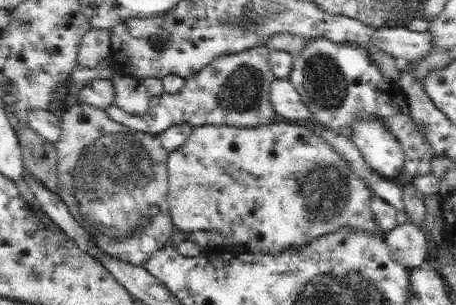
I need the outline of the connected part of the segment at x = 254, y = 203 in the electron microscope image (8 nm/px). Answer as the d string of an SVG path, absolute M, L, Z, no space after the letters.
M271 122L267 126L259 125L255 127L197 126L193 128L185 143L179 149L169 154L167 168L168 204L170 205L170 216L175 227L188 234L199 229L205 231L216 230L225 237L227 245L245 245L246 251L251 254L258 251L265 254L276 254L286 247L305 245L320 235L332 234L343 226L349 226L357 230L367 230L383 239L386 234L380 228L380 224L374 219L371 211L370 205L375 193L368 186L368 183L361 179L356 171L353 171L351 163L345 160L345 157L331 143L317 135L310 125L303 126L286 122Z

